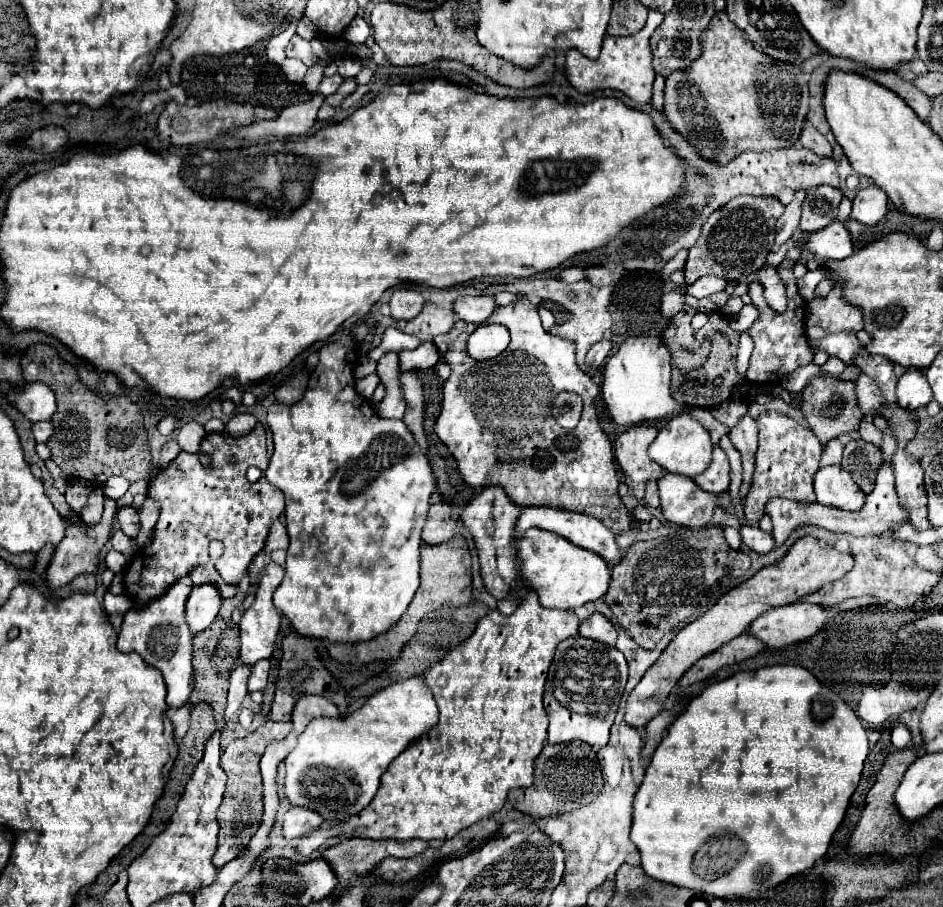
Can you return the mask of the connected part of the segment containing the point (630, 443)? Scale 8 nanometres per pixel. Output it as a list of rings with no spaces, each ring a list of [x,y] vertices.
[[[639,424],[623,432],[615,442],[617,464],[631,478],[633,496],[637,500],[643,500],[645,486],[649,480],[659,480],[663,476],[663,468],[647,456],[647,448],[655,440],[655,436],[657,436],[655,426]]]

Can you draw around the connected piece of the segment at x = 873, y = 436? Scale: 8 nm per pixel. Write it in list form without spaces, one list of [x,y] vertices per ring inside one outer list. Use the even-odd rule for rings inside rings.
[[[867,414],[863,420],[861,420],[861,428],[859,428],[859,434],[863,440],[875,444],[877,448],[881,448],[881,440],[883,440],[883,434],[873,426],[873,414]]]

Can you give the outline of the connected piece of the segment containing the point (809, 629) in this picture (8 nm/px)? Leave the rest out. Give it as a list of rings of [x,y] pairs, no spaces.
[[[795,602],[783,608],[773,608],[759,616],[749,632],[763,640],[769,648],[783,648],[803,642],[825,626],[827,612],[811,602]]]

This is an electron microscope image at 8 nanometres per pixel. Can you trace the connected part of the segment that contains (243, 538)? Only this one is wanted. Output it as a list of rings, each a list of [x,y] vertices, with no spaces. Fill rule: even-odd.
[[[257,424],[249,434],[239,438],[225,432],[207,434],[201,442],[201,452],[209,456],[209,468],[203,466],[199,454],[181,452],[171,462],[171,468],[161,470],[147,488],[147,496],[161,504],[161,514],[151,544],[133,556],[124,572],[124,586],[135,604],[151,602],[197,564],[205,564],[213,540],[225,544],[225,552],[215,562],[217,572],[227,584],[237,584],[255,554],[263,548],[271,522],[285,510],[283,492],[277,486],[269,484],[265,476],[255,484],[245,476],[249,466],[257,466],[265,472],[269,464],[263,424]],[[231,458],[235,458],[235,464],[229,464]]]

